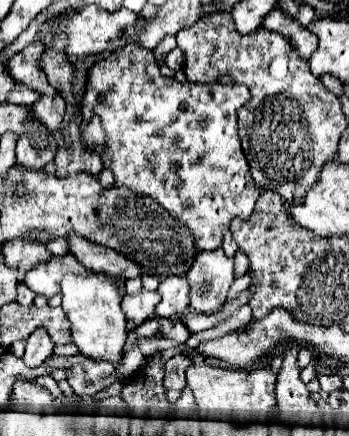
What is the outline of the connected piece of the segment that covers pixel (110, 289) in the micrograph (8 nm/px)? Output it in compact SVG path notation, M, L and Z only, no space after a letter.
M90 272L90 276L66 274L62 280L62 308L72 324L72 340L80 348L80 352L92 360L106 360L112 366L122 364L122 350L126 344L126 316L120 308L120 294L116 286L118 278L110 278L106 274Z

